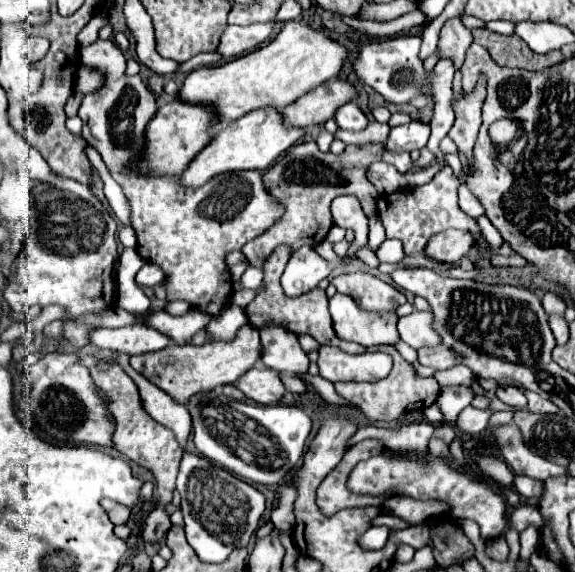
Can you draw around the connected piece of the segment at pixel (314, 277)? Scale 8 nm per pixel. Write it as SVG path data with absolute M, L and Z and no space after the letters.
M298 248L286 264L282 274L282 288L288 296L300 296L318 286L320 280L330 276L330 264L312 248Z

